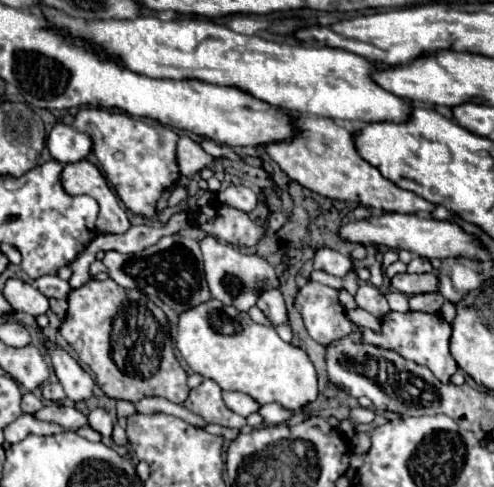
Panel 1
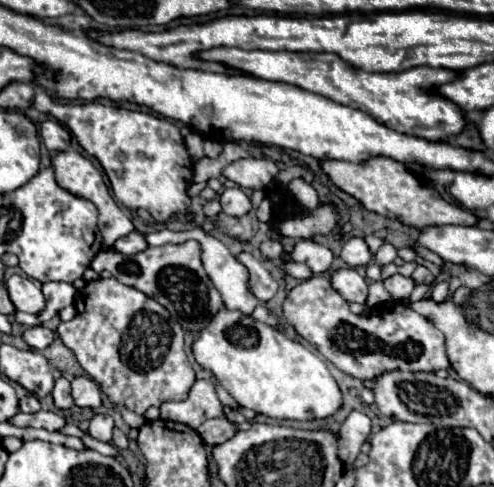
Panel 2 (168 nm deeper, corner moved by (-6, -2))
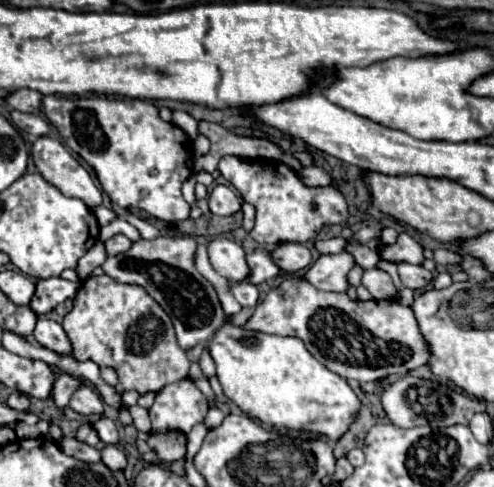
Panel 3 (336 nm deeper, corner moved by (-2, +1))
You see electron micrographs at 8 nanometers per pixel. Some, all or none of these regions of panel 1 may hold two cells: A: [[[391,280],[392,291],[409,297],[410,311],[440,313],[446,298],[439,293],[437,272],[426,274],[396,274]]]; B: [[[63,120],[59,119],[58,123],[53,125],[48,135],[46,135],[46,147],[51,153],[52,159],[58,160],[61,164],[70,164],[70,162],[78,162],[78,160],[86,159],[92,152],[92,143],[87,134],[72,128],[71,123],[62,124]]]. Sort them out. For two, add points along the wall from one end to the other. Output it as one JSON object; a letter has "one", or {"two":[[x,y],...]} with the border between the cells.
{"A":{"two":[[438,291],[425,291],[409,297]]},"B":"one"}

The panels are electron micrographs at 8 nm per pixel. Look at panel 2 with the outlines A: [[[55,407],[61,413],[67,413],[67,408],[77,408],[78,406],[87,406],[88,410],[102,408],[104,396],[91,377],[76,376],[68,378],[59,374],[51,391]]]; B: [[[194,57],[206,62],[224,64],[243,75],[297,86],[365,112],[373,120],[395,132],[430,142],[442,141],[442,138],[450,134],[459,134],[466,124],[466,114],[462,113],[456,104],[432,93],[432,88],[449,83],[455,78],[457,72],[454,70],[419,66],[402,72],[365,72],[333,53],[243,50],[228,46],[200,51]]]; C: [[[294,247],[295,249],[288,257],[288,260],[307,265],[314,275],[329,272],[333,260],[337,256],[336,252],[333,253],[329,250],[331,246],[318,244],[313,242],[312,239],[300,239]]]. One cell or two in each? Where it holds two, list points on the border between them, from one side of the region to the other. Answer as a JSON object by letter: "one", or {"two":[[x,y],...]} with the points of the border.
{"A":{"two":[[70,378],[71,396],[75,407]]},"B":"one","C":"one"}

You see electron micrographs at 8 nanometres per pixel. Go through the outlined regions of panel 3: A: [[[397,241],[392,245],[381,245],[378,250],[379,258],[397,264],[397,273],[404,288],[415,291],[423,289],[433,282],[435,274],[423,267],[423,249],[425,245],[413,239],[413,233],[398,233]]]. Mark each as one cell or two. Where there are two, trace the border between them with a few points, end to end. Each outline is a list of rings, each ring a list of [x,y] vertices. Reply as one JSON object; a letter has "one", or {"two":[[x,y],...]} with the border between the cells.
{"A":{"two":[[395,263],[405,261],[413,264],[422,264]]}}

